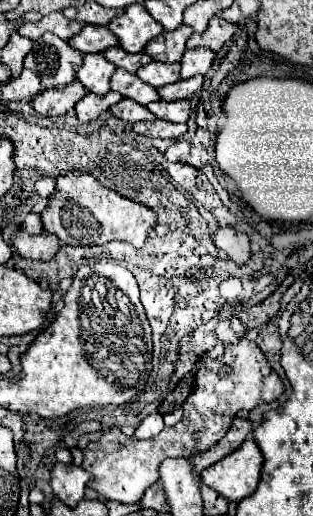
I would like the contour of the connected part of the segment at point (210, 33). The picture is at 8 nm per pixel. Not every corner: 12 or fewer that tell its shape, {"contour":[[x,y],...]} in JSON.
{"contour":[[215,16],[187,48],[219,52],[233,38],[237,24]]}

